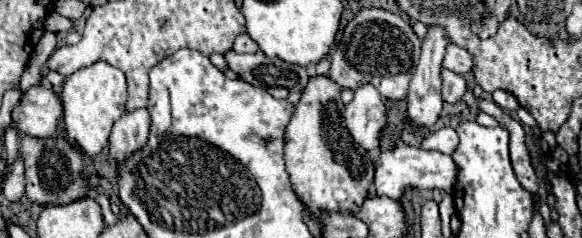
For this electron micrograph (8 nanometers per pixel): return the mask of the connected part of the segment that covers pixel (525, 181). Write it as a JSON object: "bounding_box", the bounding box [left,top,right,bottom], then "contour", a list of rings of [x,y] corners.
{"bounding_box":[478,99,538,193],"contour":[[[478,99],[478,107],[482,111],[486,111],[488,115],[492,115],[500,125],[504,125],[508,131],[510,131],[510,159],[512,159],[512,167],[514,167],[514,173],[520,181],[520,185],[530,191],[530,193],[536,193],[538,191],[538,177],[536,177],[536,171],[532,167],[532,157],[530,157],[530,149],[526,145],[526,133],[522,129],[522,125],[512,119],[510,115],[506,115],[496,103],[492,101],[484,101],[484,99]]]}

